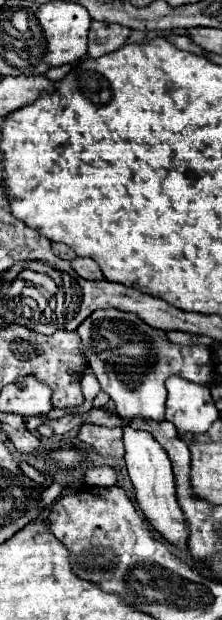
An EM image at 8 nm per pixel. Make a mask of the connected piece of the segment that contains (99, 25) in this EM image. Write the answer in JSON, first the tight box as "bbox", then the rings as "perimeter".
{"bbox":[88,21,132,57],"perimeter":[[[92,21],[88,55],[90,57],[102,57],[110,51],[116,51],[118,47],[122,47],[128,41],[130,33],[132,33],[130,27],[122,27],[122,25],[116,25],[116,23]]]}

